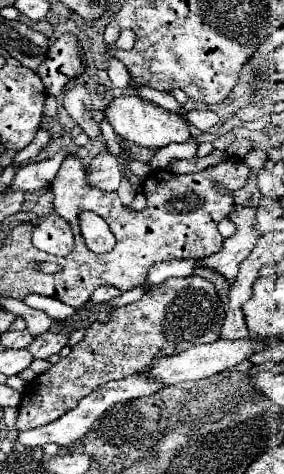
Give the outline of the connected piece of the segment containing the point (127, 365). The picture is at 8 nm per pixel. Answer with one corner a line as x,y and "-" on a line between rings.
190,275
166,279
162,285
154,285
140,301
114,309
112,323
92,323
68,357
38,375
30,387
26,385
16,423
18,431
56,421
96,387
146,371
158,357
168,357
194,345
218,341
222,323
224,307
220,305
218,293
210,281

